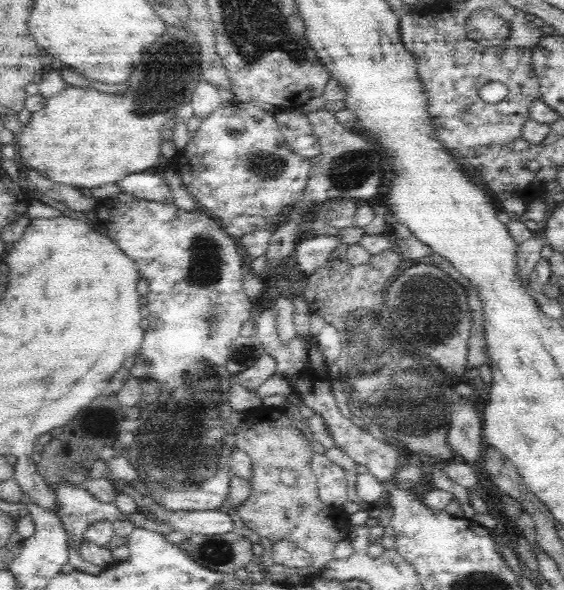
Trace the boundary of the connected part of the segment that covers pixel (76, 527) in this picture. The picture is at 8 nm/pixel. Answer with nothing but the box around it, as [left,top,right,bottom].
[54,483,170,556]

